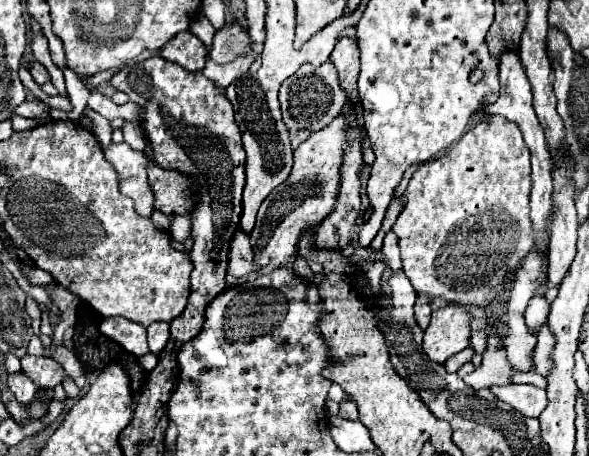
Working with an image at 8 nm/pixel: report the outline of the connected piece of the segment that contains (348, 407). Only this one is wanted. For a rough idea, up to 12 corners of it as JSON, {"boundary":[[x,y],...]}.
{"boundary":[[350,398],[342,400],[340,416],[358,420],[356,404]]}

